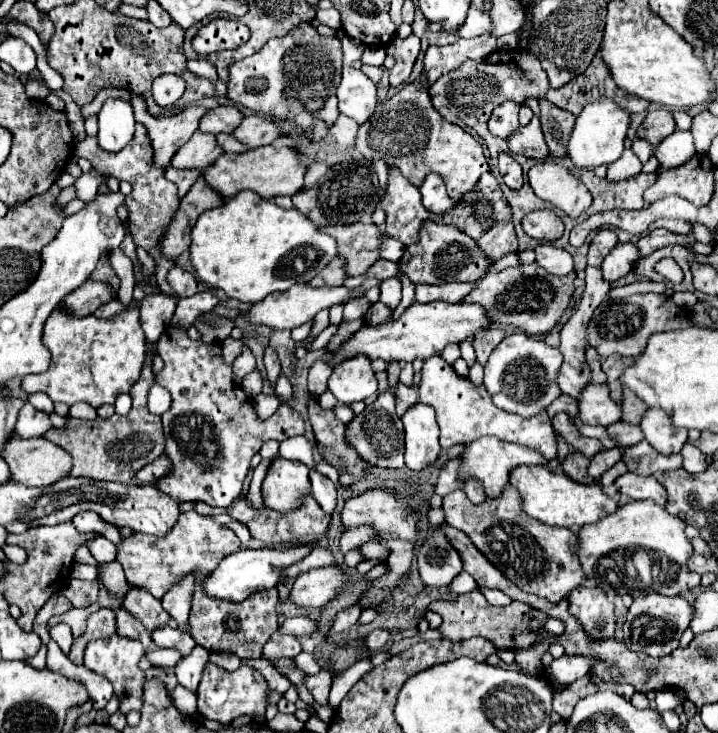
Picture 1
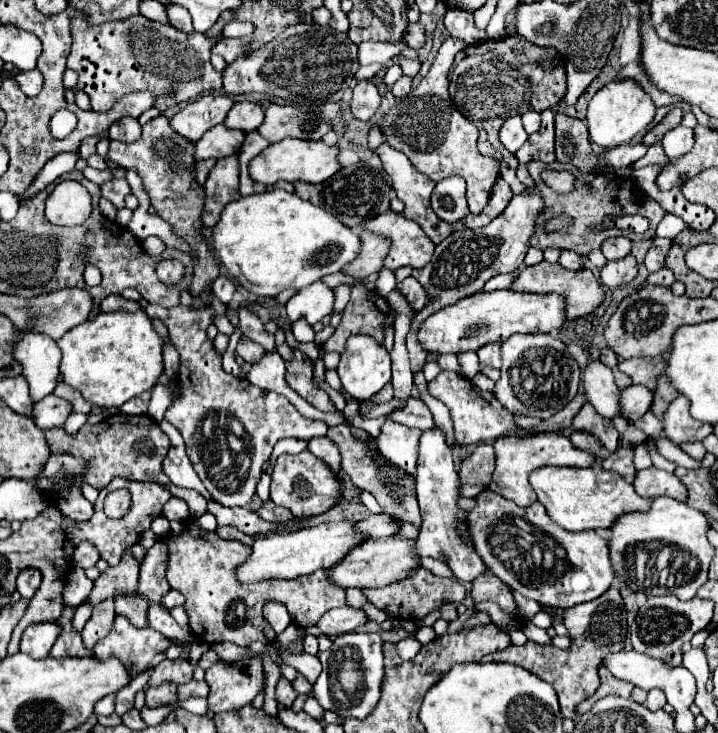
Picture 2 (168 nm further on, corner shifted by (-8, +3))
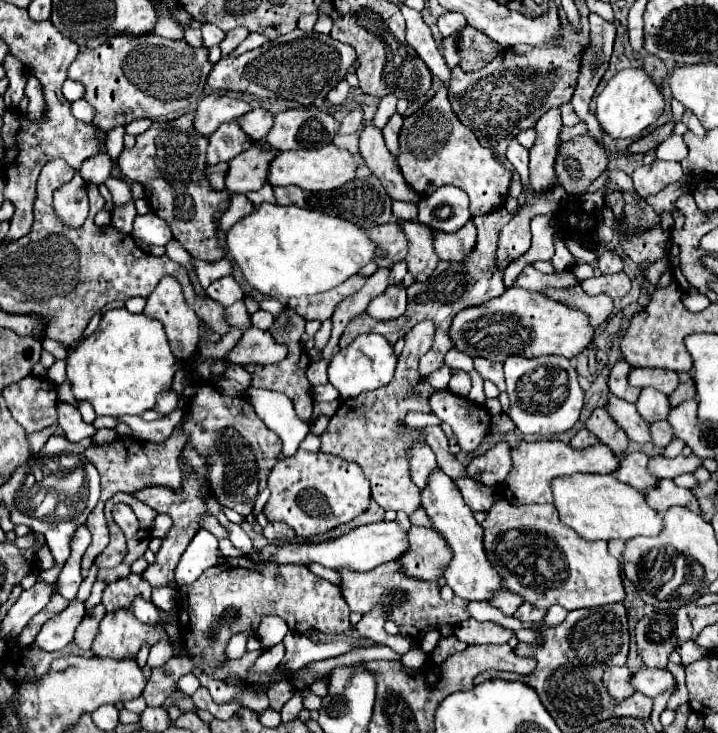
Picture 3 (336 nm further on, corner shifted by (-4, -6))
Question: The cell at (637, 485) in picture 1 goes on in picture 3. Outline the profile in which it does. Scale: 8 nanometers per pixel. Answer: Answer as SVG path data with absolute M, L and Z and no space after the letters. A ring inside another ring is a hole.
M658 479L658 483L654 487L644 491L644 499L656 511L666 511L672 505L682 505L696 513L700 511L698 501L692 495L692 491L678 487L672 479Z

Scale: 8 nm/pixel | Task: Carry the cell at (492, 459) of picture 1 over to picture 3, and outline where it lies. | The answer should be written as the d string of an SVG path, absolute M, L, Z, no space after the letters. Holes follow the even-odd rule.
M530 441L518 447L512 447L512 471L504 481L504 489L512 497L504 497L512 505L534 505L534 503L552 503L550 481L560 475L572 473L612 473L618 467L620 459L602 443L596 443L588 449L572 449L562 441Z

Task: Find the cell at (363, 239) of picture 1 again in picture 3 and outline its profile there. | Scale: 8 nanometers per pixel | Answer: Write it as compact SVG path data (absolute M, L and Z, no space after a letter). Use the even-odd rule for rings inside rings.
M398 221L398 225L402 227L408 239L408 255L404 259L404 263L408 265L408 273L416 281L422 281L424 275L426 281L438 263L438 257L432 247L432 229L418 221Z

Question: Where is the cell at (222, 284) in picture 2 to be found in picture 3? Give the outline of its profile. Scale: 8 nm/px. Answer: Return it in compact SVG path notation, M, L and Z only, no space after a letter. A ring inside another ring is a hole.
M228 275L228 277L222 277L222 279L218 279L218 281L214 281L214 283L206 289L206 293L208 293L210 299L218 301L218 303L224 305L224 307L228 307L228 305L232 305L232 303L244 299L244 293L242 293L240 285L238 285L230 275Z

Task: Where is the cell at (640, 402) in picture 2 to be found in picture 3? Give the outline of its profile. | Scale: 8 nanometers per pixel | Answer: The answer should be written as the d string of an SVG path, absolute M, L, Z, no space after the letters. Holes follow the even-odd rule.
M652 387L648 389L642 389L640 391L640 397L636 401L636 411L640 413L640 417L646 421L646 423L654 423L654 421L660 421L660 419L666 419L668 411L670 411L670 405L668 405L668 397Z

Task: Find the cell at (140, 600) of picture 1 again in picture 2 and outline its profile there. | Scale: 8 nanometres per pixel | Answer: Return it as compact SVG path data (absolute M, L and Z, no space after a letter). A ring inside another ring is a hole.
M158 542L148 550L146 558L140 564L138 592L144 598L160 602L160 598L170 590L170 584L166 580L166 566L168 566L168 546L164 542Z

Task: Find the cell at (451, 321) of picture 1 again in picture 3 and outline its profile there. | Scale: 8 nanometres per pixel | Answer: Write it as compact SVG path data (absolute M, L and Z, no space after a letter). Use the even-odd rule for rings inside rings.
M508 289L504 295L482 303L480 307L468 307L460 311L452 319L452 327L448 331L458 351L490 361L504 361L510 355L564 355L572 359L588 347L592 333L594 329L590 327L588 317L582 311L546 299L542 293L524 289Z

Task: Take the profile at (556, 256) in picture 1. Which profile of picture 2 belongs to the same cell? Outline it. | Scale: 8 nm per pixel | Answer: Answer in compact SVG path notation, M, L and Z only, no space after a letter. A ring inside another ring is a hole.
M564 250L560 254L560 264L568 270L580 270L584 268L584 262L582 262L582 256L578 256L576 252L570 252L570 250Z

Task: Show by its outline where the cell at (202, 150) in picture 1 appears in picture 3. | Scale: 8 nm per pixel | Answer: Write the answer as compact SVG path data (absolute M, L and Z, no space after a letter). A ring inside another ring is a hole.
M234 121L224 123L208 139L206 163L216 165L216 163L222 163L222 161L230 161L244 151L244 145L248 149L250 143L252 143L252 139L238 127L238 123L234 123Z

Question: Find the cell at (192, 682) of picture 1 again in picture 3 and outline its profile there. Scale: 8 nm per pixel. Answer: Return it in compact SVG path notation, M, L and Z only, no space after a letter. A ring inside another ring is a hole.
M192 673L184 675L184 677L178 681L178 689L180 689L180 691L184 691L184 693L188 693L188 695L192 695L198 687L200 687L200 681L198 681Z

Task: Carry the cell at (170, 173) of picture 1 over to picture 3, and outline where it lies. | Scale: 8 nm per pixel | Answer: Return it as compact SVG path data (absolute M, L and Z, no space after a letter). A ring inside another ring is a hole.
M218 163L218 165L212 165L212 167L206 169L210 187L212 187L214 191L222 191L222 189L224 189L224 175L226 175L226 169L228 169L228 163Z

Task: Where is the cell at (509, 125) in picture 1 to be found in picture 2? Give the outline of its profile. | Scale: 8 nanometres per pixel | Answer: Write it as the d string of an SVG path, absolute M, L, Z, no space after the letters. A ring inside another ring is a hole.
M520 116L508 118L508 122L504 122L502 130L500 130L500 142L506 146L506 150L510 150L512 154L516 154L516 150L528 140L526 130L522 128Z

